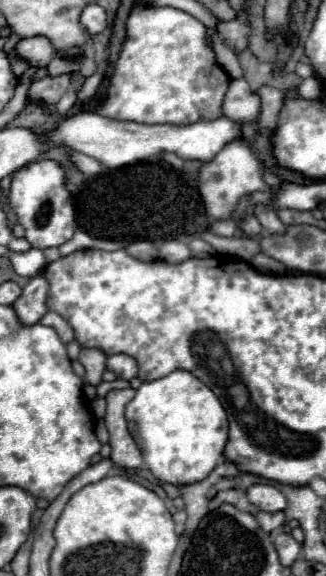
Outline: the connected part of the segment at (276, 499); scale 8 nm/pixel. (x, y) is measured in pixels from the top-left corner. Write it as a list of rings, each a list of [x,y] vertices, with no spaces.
[[[253,484],[247,490],[247,498],[251,504],[255,504],[259,510],[265,510],[265,512],[277,512],[287,508],[285,496],[271,484]]]

